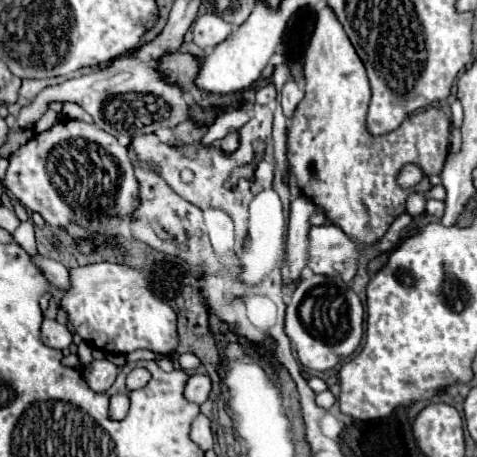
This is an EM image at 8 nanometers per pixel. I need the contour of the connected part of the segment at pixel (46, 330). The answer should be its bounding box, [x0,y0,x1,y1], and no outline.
[41,319,73,349]

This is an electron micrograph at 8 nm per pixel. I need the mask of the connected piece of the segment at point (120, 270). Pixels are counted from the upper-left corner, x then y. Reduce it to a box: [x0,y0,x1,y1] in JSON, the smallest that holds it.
[61,263,177,355]

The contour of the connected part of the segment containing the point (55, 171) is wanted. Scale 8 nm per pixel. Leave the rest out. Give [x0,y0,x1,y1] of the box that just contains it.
[5,119,139,235]

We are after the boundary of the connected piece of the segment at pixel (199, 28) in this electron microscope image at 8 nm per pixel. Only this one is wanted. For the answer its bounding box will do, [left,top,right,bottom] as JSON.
[193,13,233,51]

